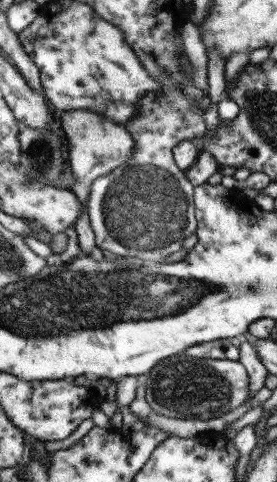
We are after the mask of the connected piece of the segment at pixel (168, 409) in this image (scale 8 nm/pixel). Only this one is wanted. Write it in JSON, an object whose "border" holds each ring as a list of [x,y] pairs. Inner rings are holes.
{"border":[[[183,352],[159,361],[147,375],[149,375],[149,379],[147,379],[145,397],[151,409],[165,415],[165,417],[175,417],[182,420],[201,418],[202,420],[214,421],[239,405],[243,405],[250,393],[248,371],[240,361],[197,359]]]}

